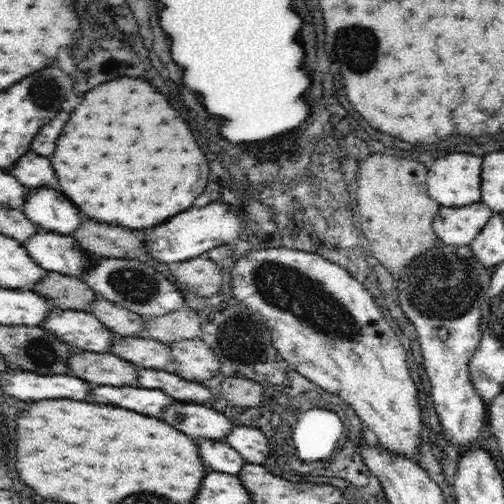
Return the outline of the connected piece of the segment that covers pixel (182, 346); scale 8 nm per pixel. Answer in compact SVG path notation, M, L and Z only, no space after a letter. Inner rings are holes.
M199 336L176 340L170 349L173 358L171 370L186 380L204 384L220 370L220 361Z

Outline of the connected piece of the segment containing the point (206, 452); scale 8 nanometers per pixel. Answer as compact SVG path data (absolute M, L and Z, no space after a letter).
M226 440L200 442L200 454L208 472L226 472L239 475L245 460Z

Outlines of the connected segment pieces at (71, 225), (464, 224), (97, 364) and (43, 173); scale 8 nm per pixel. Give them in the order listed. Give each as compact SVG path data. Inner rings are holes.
M40 188L28 194L22 209L40 230L72 234L82 224L78 208L54 188Z
M481 200L461 207L439 205L433 229L444 244L466 246L476 238L493 213Z
M75 350L70 358L70 368L78 378L96 386L138 386L136 368L111 352L100 353Z
M26 152L18 164L8 168L7 172L12 173L18 182L30 188L40 188L40 186L50 186L52 180L56 178L52 174L52 164L48 158L38 156L34 152Z

